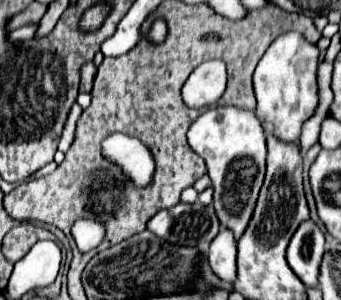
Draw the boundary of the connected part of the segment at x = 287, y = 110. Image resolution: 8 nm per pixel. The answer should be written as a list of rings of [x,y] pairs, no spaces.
[[[288,32],[286,36],[278,36],[278,40],[274,40],[274,44],[270,44],[270,48],[266,50],[266,54],[262,56],[262,60],[258,62],[258,66],[254,70],[252,82],[254,82],[254,94],[258,100],[256,114],[262,120],[262,124],[266,126],[266,130],[282,142],[296,144],[300,140],[300,134],[302,134],[302,124],[308,118],[312,118],[316,108],[318,108],[318,102],[320,102],[318,100],[318,60],[320,60],[318,46],[310,44],[298,32]]]

